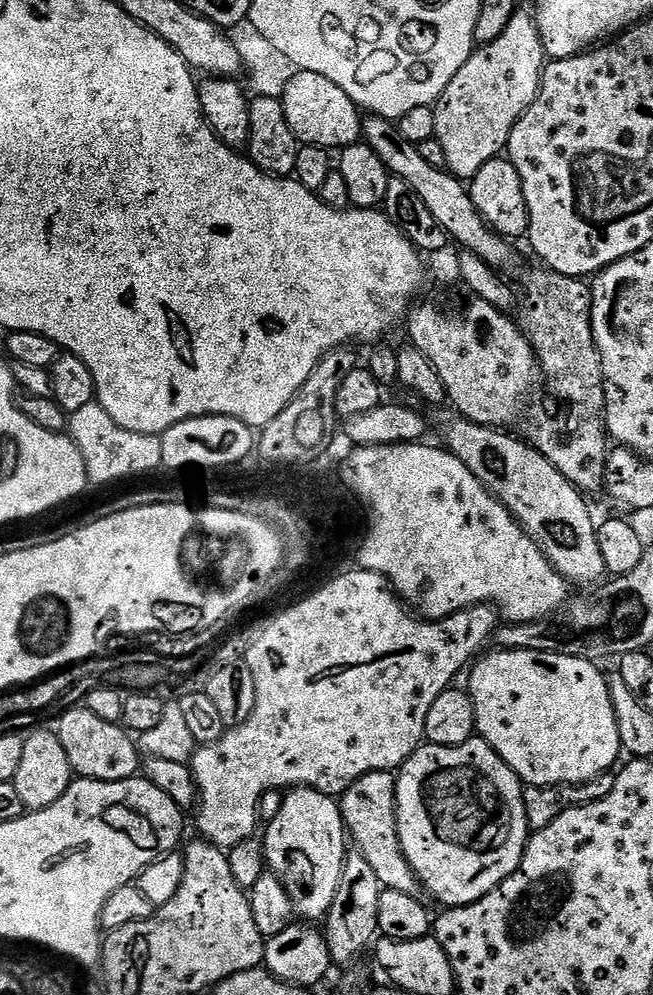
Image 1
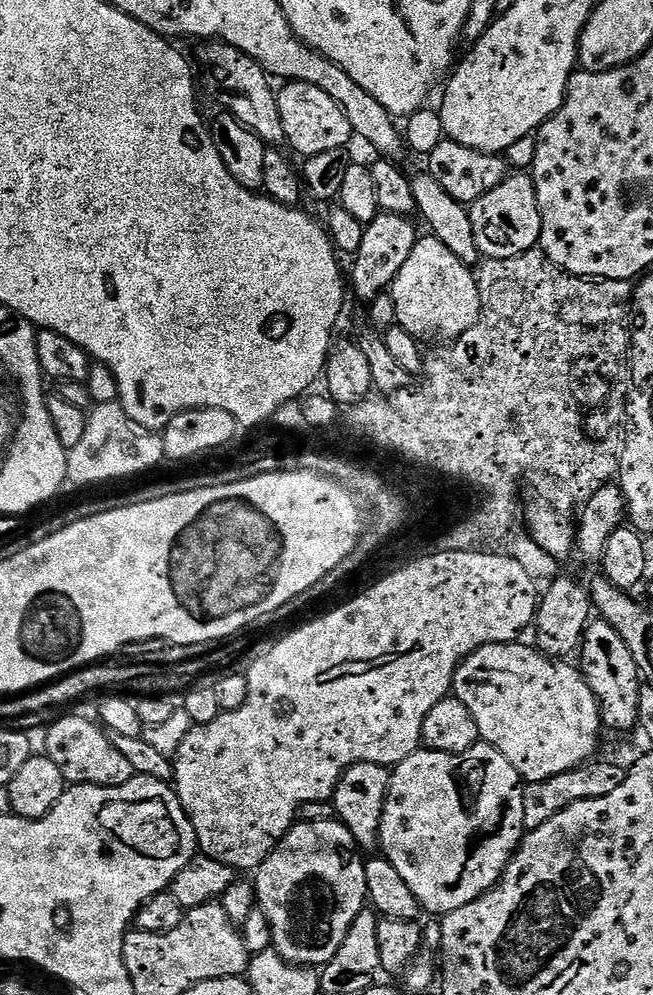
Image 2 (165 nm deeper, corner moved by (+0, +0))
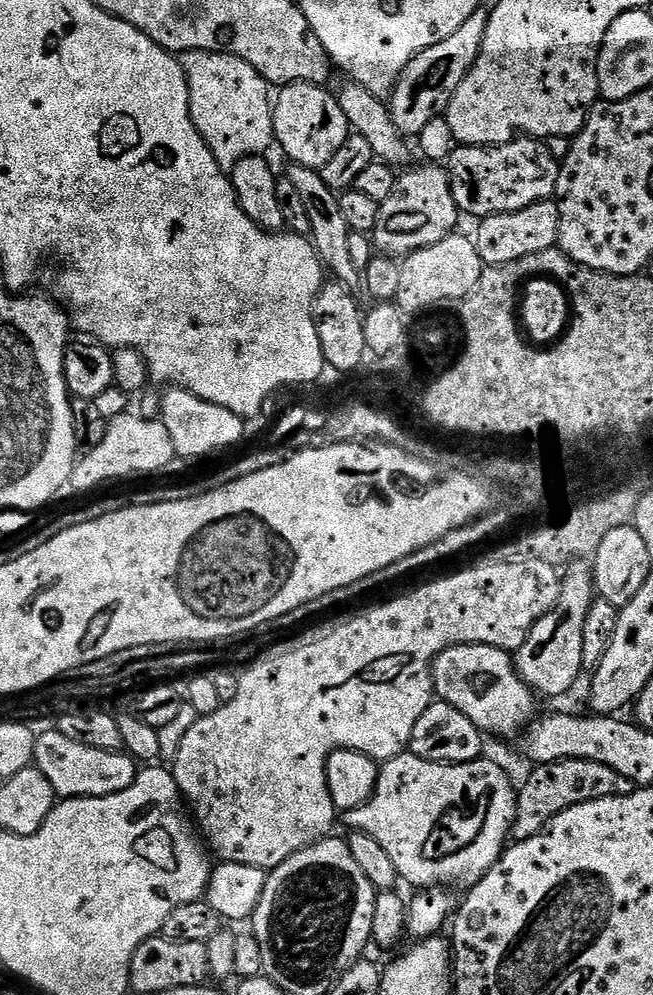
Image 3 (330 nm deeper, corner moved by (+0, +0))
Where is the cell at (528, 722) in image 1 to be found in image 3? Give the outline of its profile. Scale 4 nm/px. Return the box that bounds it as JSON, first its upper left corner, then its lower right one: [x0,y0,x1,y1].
[432,644,537,735]

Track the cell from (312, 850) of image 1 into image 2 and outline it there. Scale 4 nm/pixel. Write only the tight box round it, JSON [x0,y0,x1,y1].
[254,818,368,969]

